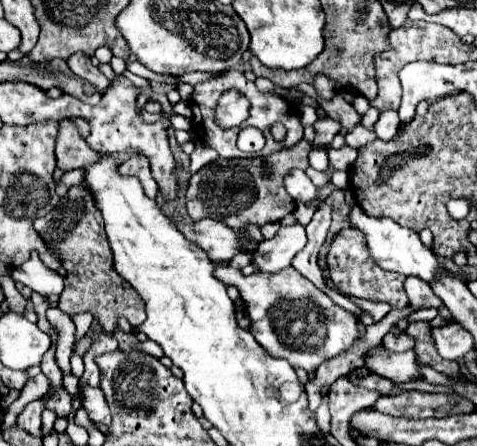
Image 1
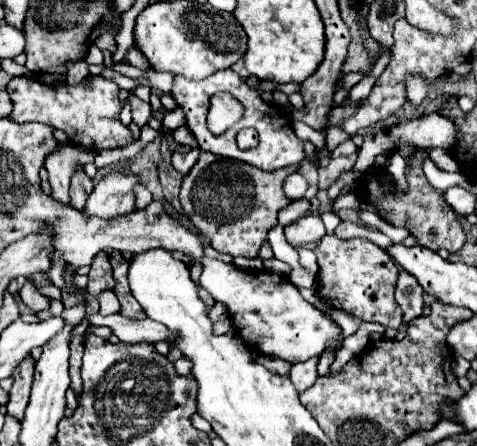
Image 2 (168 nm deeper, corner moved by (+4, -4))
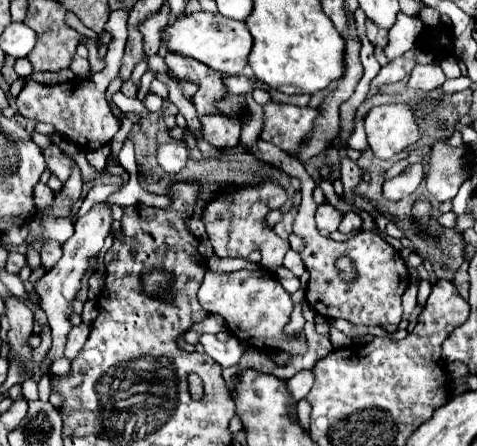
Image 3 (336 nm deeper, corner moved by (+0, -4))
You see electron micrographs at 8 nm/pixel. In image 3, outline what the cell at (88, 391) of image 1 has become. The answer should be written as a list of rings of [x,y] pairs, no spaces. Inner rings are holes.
[[[80,324],[80,326],[72,326],[70,332],[68,332],[68,342],[66,342],[66,350],[64,350],[64,356],[68,360],[76,358],[76,354],[82,350],[84,342],[88,340],[88,334],[90,334],[90,326],[86,324]]]

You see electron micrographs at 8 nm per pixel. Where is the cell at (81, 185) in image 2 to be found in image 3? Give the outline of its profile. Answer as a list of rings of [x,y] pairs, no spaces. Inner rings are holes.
[[[50,144],[48,148],[44,148],[42,154],[44,154],[44,158],[46,158],[48,170],[50,170],[58,180],[66,182],[68,176],[70,176],[70,170],[72,170],[74,160],[68,158],[68,156],[66,156],[58,146],[54,146],[54,144]]]

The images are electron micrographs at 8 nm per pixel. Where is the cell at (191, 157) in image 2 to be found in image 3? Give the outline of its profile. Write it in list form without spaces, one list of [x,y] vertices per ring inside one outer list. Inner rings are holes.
[[[184,142],[160,144],[158,150],[156,150],[156,160],[162,166],[162,170],[166,172],[166,176],[174,178],[174,176],[178,176],[186,168],[188,148],[186,148]]]

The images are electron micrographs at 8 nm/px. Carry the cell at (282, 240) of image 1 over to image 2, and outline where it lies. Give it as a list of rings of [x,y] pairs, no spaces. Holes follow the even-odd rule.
[[[314,212],[302,216],[298,222],[288,224],[284,230],[286,230],[286,240],[290,244],[294,244],[298,250],[320,240],[326,234],[324,224],[320,220],[320,214],[314,214]]]

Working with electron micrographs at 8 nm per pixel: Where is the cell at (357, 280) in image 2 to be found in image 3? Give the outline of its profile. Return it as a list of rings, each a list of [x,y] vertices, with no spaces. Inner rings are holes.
[[[262,140],[256,146],[252,146],[250,152],[254,152],[254,156],[260,160],[280,162],[280,166],[284,168],[286,174],[296,176],[302,182],[302,204],[300,204],[296,220],[294,220],[294,234],[304,240],[304,250],[300,252],[300,258],[306,266],[306,270],[310,272],[310,280],[306,286],[306,300],[316,310],[316,314],[320,314],[324,318],[334,318],[334,320],[344,318],[352,324],[366,324],[366,326],[388,328],[388,326],[400,324],[400,318],[402,318],[400,298],[410,284],[410,274],[408,274],[408,268],[406,268],[406,262],[402,260],[402,256],[390,244],[386,244],[380,236],[376,236],[372,232],[360,232],[344,242],[336,242],[332,238],[322,236],[312,226],[312,208],[316,208],[316,204],[312,200],[312,192],[314,192],[316,184],[308,176],[304,164],[300,164],[294,158],[288,158],[286,152],[282,152],[278,146],[272,146]],[[342,254],[350,256],[356,264],[358,278],[352,284],[344,284],[334,268],[334,260]]]

